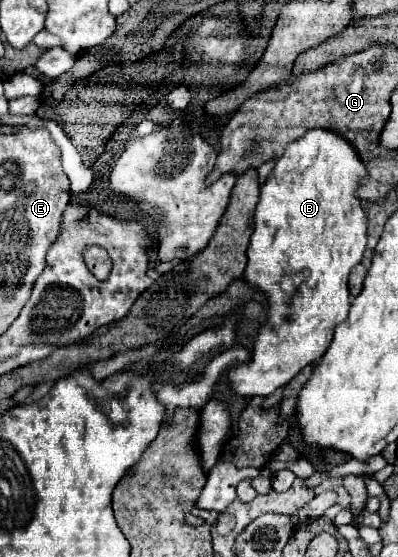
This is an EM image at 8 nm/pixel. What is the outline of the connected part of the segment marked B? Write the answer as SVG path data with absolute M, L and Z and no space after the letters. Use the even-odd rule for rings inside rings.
M312 129L286 147L262 185L242 279L248 287L264 293L268 321L256 333L250 363L232 365L226 371L232 391L240 397L268 397L278 387L284 387L306 365L316 363L326 353L336 325L346 319L350 309L348 273L362 261L366 249L366 213L356 195L362 177L366 177L366 167L346 139L326 129Z

